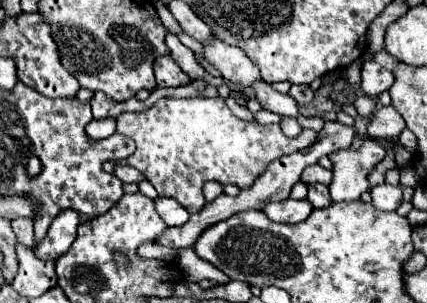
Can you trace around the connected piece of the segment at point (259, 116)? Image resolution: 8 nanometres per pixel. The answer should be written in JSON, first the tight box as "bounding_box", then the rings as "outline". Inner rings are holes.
{"bounding_box":[254,108,282,125],"outline":[[[262,108],[254,114],[254,119],[262,125],[279,124],[282,116]]]}

